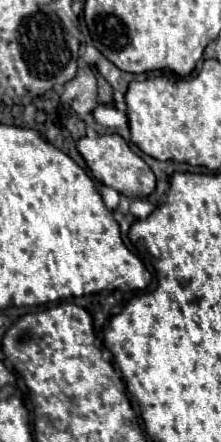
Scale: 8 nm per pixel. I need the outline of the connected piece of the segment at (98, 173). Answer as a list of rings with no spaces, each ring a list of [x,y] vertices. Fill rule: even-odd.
[[[118,133],[100,135],[96,139],[82,137],[76,143],[76,147],[78,147],[80,155],[84,157],[86,165],[90,167],[92,175],[100,183],[116,189],[120,195],[126,195],[126,197],[132,197],[132,199],[144,199],[144,197],[148,197],[156,189],[156,177],[154,177],[152,169],[128,147],[124,137],[120,137]]]

